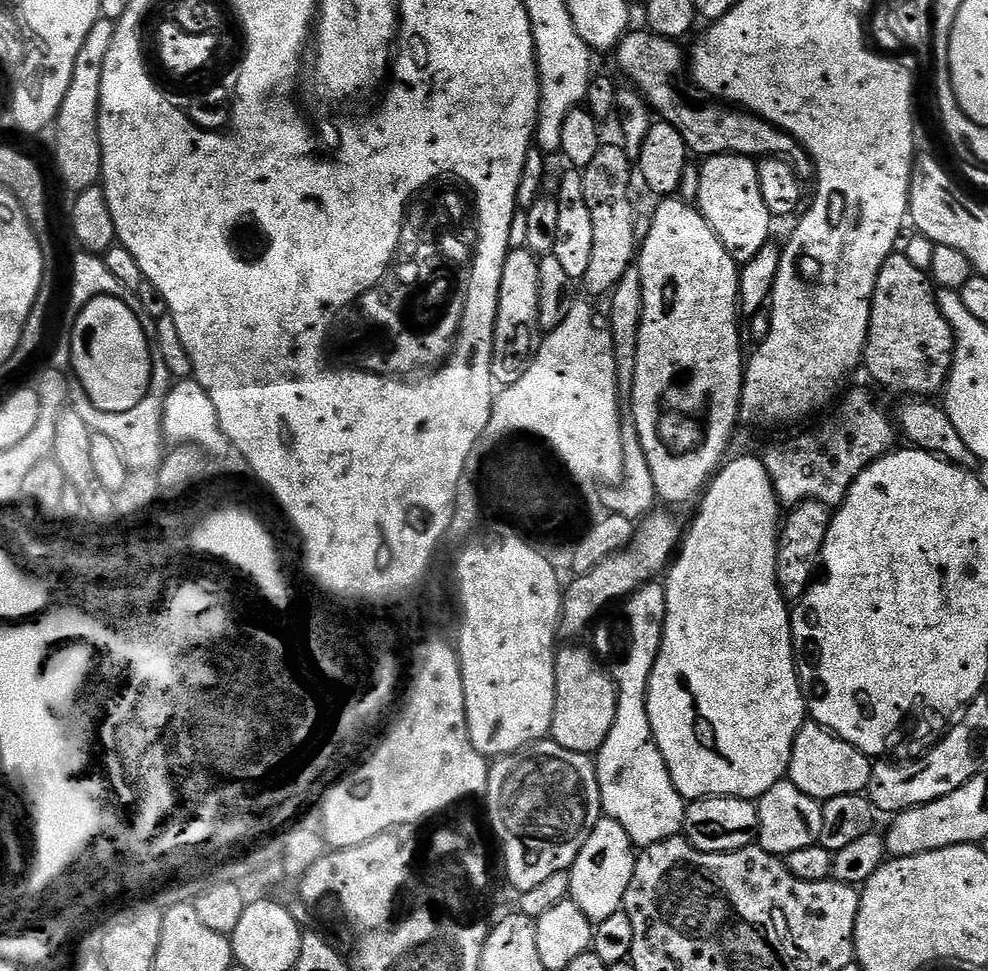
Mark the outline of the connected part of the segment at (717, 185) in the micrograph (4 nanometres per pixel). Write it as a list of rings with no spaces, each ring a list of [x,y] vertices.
[[[710,156],[699,165],[698,205],[714,234],[732,253],[737,265],[743,266],[756,257],[757,252],[769,243],[774,217],[762,198],[758,186],[757,161],[747,156]]]

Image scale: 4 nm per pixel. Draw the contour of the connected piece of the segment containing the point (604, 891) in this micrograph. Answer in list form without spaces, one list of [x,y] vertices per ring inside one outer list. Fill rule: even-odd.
[[[607,818],[596,821],[570,869],[570,899],[578,906],[578,910],[582,910],[582,914],[586,914],[586,918],[592,921],[593,925],[597,926],[604,919],[623,909],[630,878],[634,878],[636,858],[633,842],[626,834],[626,830],[622,830],[619,822]]]

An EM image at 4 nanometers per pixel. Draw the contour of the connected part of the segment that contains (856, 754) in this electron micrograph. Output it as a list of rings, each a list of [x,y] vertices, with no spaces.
[[[806,722],[792,743],[786,776],[794,786],[798,786],[798,790],[802,790],[802,794],[811,800],[823,802],[830,798],[863,793],[870,780],[872,765],[873,761],[850,742],[815,722]]]

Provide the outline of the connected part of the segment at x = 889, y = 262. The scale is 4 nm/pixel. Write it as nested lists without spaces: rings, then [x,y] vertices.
[[[893,254],[885,258],[884,265],[876,275],[876,285],[872,291],[872,313],[868,323],[868,340],[864,344],[862,357],[863,367],[884,388],[892,392],[908,392],[909,397],[924,398],[928,392],[939,393],[945,386],[948,367],[952,363],[953,334],[946,322],[939,304],[936,303],[936,292],[926,275],[908,256]]]

